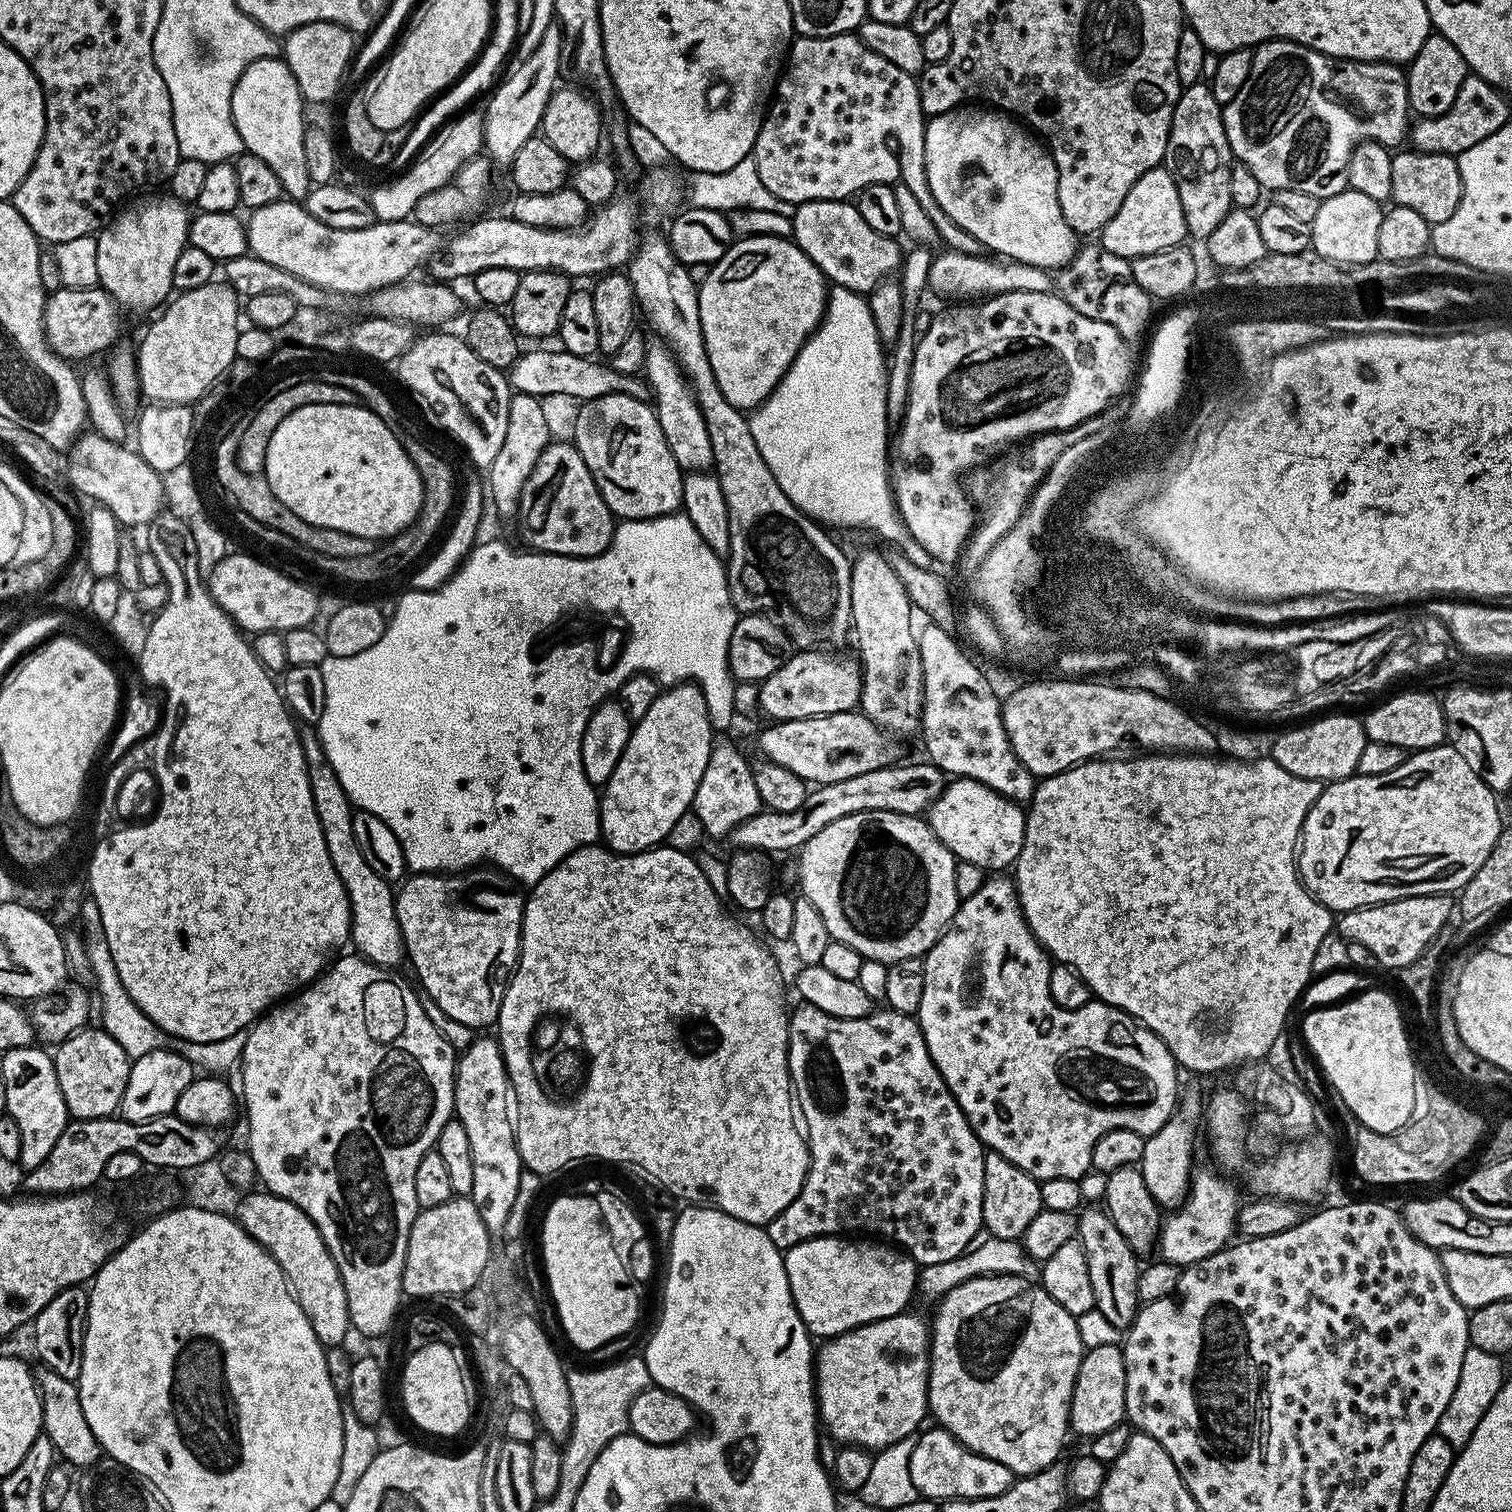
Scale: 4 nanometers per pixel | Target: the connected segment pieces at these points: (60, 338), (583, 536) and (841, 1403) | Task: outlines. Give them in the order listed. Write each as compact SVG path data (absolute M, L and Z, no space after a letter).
M59 288L44 301L44 333L56 355L69 362L104 352L120 336L122 309L106 289Z
M552 442L538 458L530 478L520 495L518 521L520 536L529 549L538 552L549 552L555 556L597 556L610 546L614 531L614 517L606 506L582 454L575 443Z
M901 1314L863 1324L841 1336L834 1336L819 1345L814 1356L816 1407L819 1419L841 1445L856 1445L867 1450L881 1450L898 1442L921 1427L924 1415L930 1412L928 1386L928 1353L930 1328L920 1316Z

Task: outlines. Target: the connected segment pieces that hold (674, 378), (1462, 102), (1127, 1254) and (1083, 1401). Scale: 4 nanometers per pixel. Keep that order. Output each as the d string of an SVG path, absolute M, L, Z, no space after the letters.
M655 343L648 344L648 353L644 359L642 372L646 377L651 399L653 401L656 399L654 411L662 426L666 446L670 446L670 454L674 454L674 462L678 462L681 473L707 472L714 465L714 450L710 446L706 420L702 418L702 410L692 392L692 385L684 377L680 364L668 349L667 344Z
M1469 74L1458 90L1458 98L1454 98L1454 106L1441 116L1426 116L1417 119L1410 128L1410 144L1413 149L1434 154L1460 157L1474 142L1482 142L1482 138L1490 138L1494 130L1509 123L1509 97L1501 89L1486 82L1481 76Z
M1088 1206L1085 1212L1084 1210L1085 1208L1079 1213L1076 1231L1082 1250L1086 1254L1086 1270L1090 1270L1090 1287L1094 1289L1095 1308L1115 1328L1126 1330L1136 1321L1136 1314L1142 1307L1138 1298L1141 1265L1136 1253L1132 1251L1130 1242L1122 1238L1118 1226L1114 1226L1103 1207Z
M1111 1344L1087 1349L1084 1361L1078 1366L1078 1378L1074 1380L1072 1401L1068 1411L1071 1431L1086 1438L1105 1434L1112 1427L1125 1423L1125 1406L1126 1366L1123 1347L1120 1344Z

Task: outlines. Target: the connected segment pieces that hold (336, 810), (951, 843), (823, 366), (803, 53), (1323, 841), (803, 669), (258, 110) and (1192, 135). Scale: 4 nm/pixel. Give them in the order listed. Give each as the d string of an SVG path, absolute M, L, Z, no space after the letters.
M312 730L301 731L300 745L304 751L304 761L308 764L310 794L314 794L314 810L318 810L318 822L326 838L326 850L330 850L330 862L334 862L334 870L338 870L338 878L342 878L342 886L350 902L351 947L356 947L353 949L371 964L380 964L383 968L395 969L396 963L400 959L403 961L406 953L404 939L396 917L396 897L393 885L389 881L378 878L378 874L370 870L370 862L362 858L362 850L358 850L352 821L354 805L346 794L346 790L342 790L342 782L338 782L338 774L328 765L324 748L320 745L319 735Z
M963 778L949 779L940 797L926 810L934 834L938 834L956 859L974 862L985 870L1008 870L1015 865L1024 841L1025 815L1017 801L1006 799L982 782Z
M833 287L828 293L828 305L824 307L824 316L820 319L820 325L816 327L816 331L812 333L809 340L804 343L802 350L794 358L792 365L788 367L787 374L780 379L780 385L768 395L767 400L759 408L751 413L750 420L758 429L756 432L758 450L764 453L772 471L782 474L784 493L790 498L790 502L794 502L794 506L800 508L804 515L812 517L813 520L824 526L833 524L836 528L869 528L870 531L877 532L882 539L889 540L896 547L896 550L899 550L906 558L910 558L910 562L914 562L914 566L932 568L934 564L932 556L926 554L926 550L919 545L914 534L910 534L910 530L900 519L890 489L890 432L888 436L890 423L887 416L888 368L886 367L886 350L884 354L883 347L885 348L885 345L875 328L874 315L871 314L867 299L861 293L849 288Z
M797 35L786 53L786 63L777 79L768 111L764 113L764 121L758 130L758 138L756 145L752 148L751 156L758 166L758 178L762 178L762 186L766 186L766 190L770 190L770 194L774 194L786 202L798 205L815 200L847 201L871 184L894 185L899 181L898 158L895 147L890 143L890 138L896 137L902 130L902 126L907 124L915 126L919 120L924 119L925 114L920 105L920 85L917 77L906 74L906 70L898 70L898 66L894 66L894 62L886 62L886 58L882 58L882 54L874 54L874 50L867 48L859 35L818 37Z
M1451 743L1439 744L1436 748L1422 748L1413 751L1398 770L1390 770L1390 774L1378 774L1377 776L1361 776L1353 774L1344 780L1331 781L1321 791L1319 798L1310 806L1310 810L1304 819L1304 825L1300 831L1298 845L1298 867L1300 870L1300 883L1307 888L1310 895L1318 902L1322 902L1333 914L1349 912L1355 908L1365 908L1371 904L1385 904L1391 900L1401 900L1411 896L1443 896L1445 894L1459 893L1482 870L1482 862L1490 858L1494 846L1500 837L1502 821L1500 821L1500 804L1497 793L1493 792L1474 770L1470 770L1470 762L1462 758L1457 748Z
M805 649L793 653L783 665L759 683L758 705L773 721L801 720L853 711L858 705L863 671L855 658L818 658L818 652Z
M280 58L254 61L234 86L233 126L241 135L245 149L262 158L262 162L266 162L266 166L270 166L270 170L278 174L284 196L297 202L303 201L310 187L307 156L303 145L306 129L304 107L306 101L298 82L290 66Z
M1204 82L1187 85L1174 106L1162 164L1174 178L1174 186L1178 186L1178 198L1182 198L1182 214L1186 214L1189 237L1197 236L1200 242L1207 241L1228 212L1233 210L1230 194L1233 163L1222 106L1214 98L1211 87Z

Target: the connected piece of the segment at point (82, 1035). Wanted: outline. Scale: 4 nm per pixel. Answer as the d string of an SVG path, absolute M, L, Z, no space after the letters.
M85 1026L79 1032L63 1040L55 1049L58 1086L62 1086L62 1098L72 1120L93 1120L113 1115L122 1102L132 1060L100 1026Z

